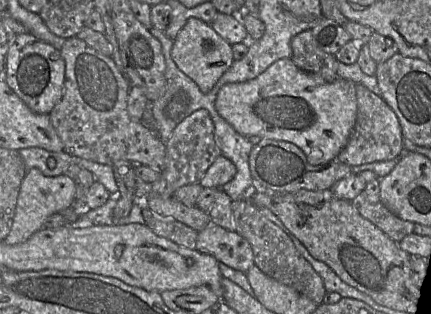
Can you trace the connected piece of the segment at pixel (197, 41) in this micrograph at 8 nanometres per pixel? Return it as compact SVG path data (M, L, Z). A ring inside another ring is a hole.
M196 18L188 19L173 39L170 55L176 66L194 81L203 93L208 93L213 88L234 61L231 44L221 38L210 24Z

